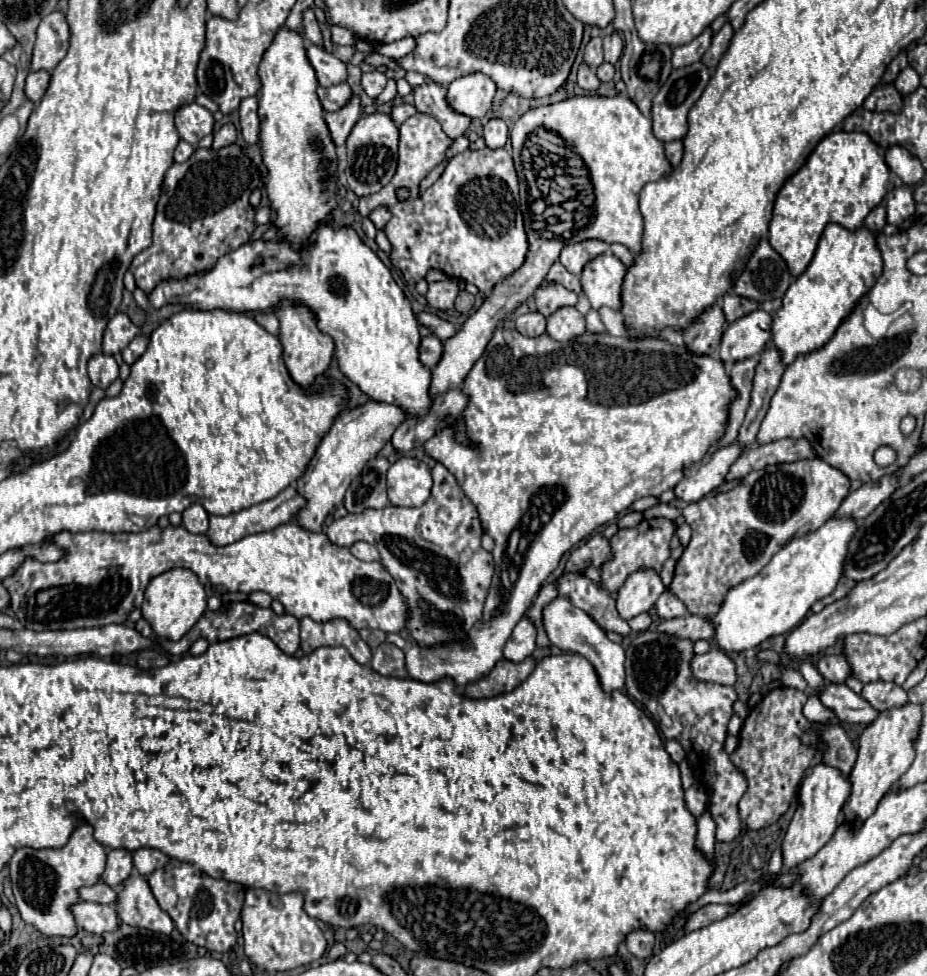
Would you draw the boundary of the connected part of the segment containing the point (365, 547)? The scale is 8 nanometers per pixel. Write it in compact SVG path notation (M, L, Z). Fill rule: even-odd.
M357 541L349 547L349 551L361 559L361 561L377 561L379 559L379 551L371 545L371 543L365 543L365 541Z

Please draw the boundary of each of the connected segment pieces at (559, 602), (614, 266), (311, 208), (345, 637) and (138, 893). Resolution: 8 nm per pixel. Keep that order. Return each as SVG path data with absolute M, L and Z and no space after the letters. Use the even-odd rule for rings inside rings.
M555 597L549 605L545 605L543 609L543 629L549 637L549 641L563 649L563 651L571 651L571 653L579 653L583 655L597 671L603 689L609 691L619 691L625 685L625 651L619 643L613 643L607 639L605 631L593 621L593 617L589 617L583 609L575 607L567 597Z
M611 251L593 257L593 261L585 265L581 273L581 285L593 309L603 305L611 309L621 307L621 283L625 271L627 267Z
M287 27L277 29L269 49L265 51L259 63L261 77L261 93L259 93L259 119L261 119L261 145L263 159L267 165L267 199L275 209L275 225L279 227L279 237L287 239L293 247L301 247L307 241L311 231L315 231L321 223L329 223L331 213L337 207L337 153L331 141L329 129L325 125L325 111L317 99L315 89L319 87L313 67L305 57L305 41L303 35L291 31Z
M311 617L301 619L301 649L303 653L311 653L323 645L343 645L349 649L351 657L365 665L371 659L369 645L359 637L359 631L349 625L349 621L333 619L325 623L317 623Z
M131 873L123 881L123 889L117 893L117 917L133 927L143 927L155 933L169 935L173 931L171 917L157 905L147 879L139 873Z

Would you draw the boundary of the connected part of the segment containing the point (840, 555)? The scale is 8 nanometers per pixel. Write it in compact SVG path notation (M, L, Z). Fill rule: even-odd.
M831 517L817 531L789 541L779 553L775 553L769 565L761 571L761 579L755 575L729 589L719 611L709 615L709 621L715 625L719 649L725 653L747 651L773 635L795 629L815 601L833 593L839 577L843 575L843 559L855 529L857 525L853 519Z

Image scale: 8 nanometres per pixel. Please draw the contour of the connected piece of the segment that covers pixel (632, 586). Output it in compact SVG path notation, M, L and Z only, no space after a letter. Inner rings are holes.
M639 569L631 573L623 583L623 587L619 589L617 611L623 619L647 613L663 591L665 585L655 569Z

